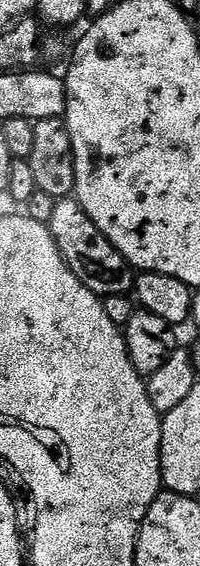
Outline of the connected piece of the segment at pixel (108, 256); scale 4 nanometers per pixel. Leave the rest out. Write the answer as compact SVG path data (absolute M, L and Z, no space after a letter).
M78 199L56 200L56 210L52 210L48 227L68 270L72 270L72 274L76 274L76 278L80 278L80 282L88 286L88 290L92 290L92 294L104 297L133 293L135 269L122 257L120 250L116 250L116 246L112 246L112 242L108 242L104 234L100 234L100 226L96 226L96 222L88 218Z

